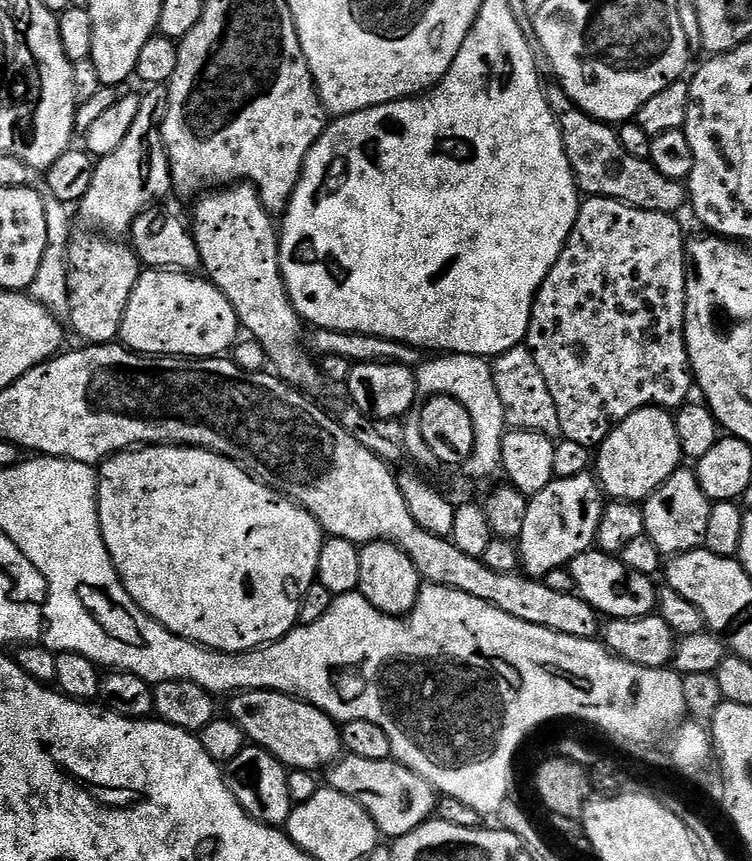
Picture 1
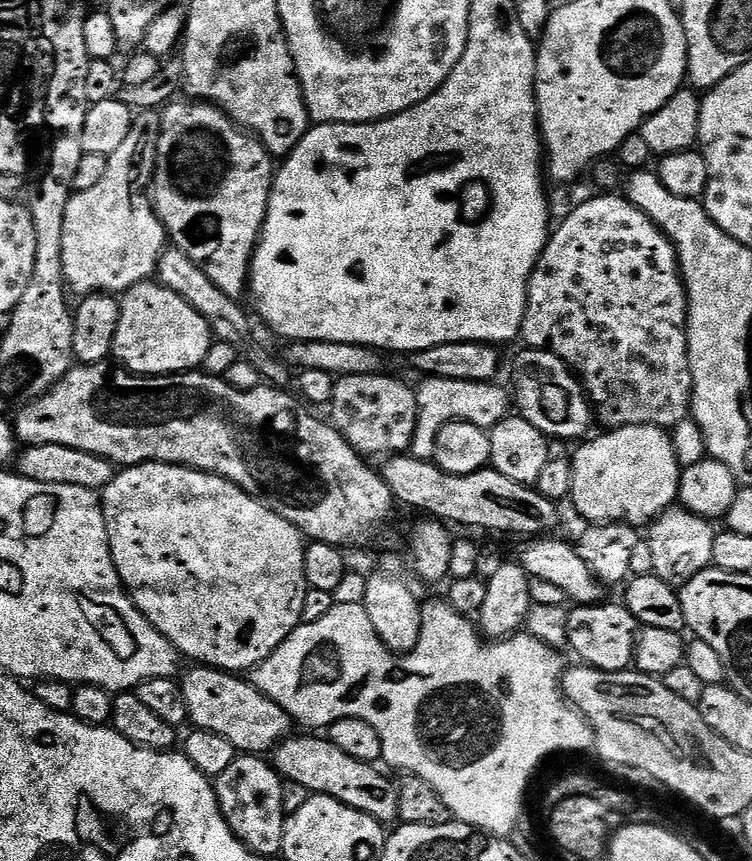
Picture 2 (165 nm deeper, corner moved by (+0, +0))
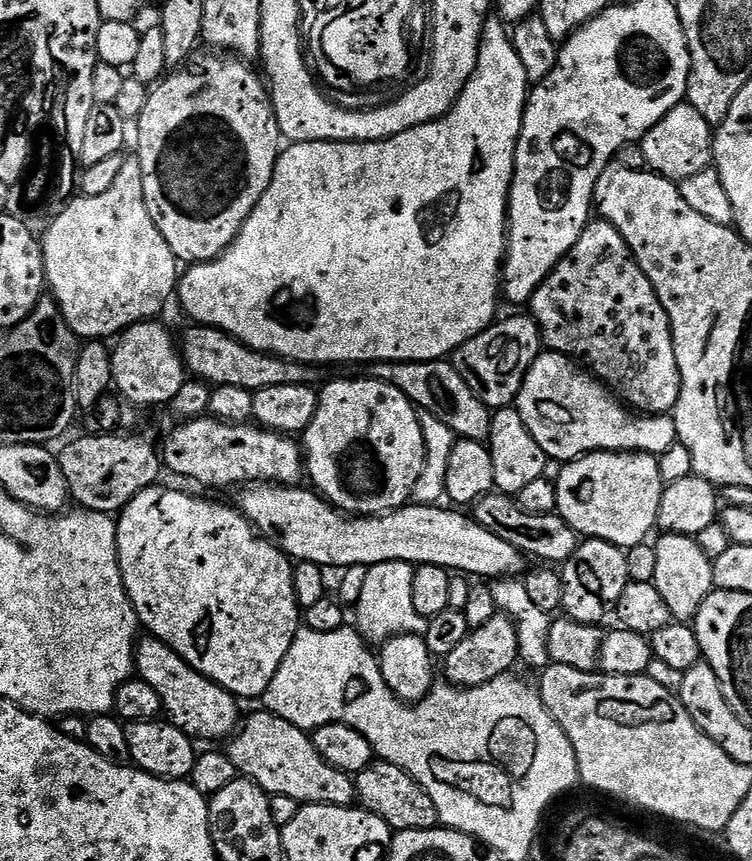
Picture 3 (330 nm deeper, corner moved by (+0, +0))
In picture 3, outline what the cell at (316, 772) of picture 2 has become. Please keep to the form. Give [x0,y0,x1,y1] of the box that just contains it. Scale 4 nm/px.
[226,710,358,808]

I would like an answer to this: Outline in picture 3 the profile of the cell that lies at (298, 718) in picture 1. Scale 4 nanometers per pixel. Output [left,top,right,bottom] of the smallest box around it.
[136,634,241,741]

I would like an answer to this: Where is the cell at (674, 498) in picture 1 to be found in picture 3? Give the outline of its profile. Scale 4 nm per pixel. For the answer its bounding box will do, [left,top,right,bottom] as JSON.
[651,532,714,621]

